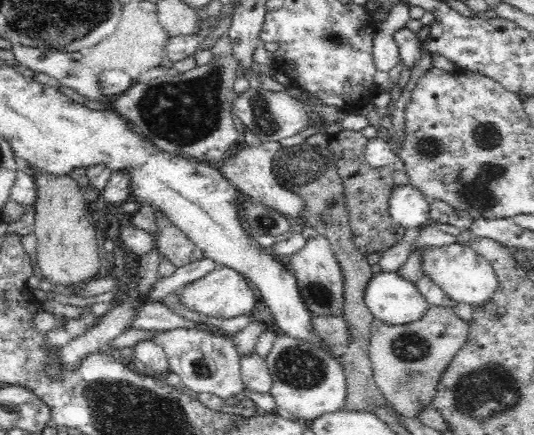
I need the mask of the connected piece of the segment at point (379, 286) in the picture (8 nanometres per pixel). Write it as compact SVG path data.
M379 271L365 289L366 308L386 325L406 325L420 319L430 305L412 283L396 272Z

